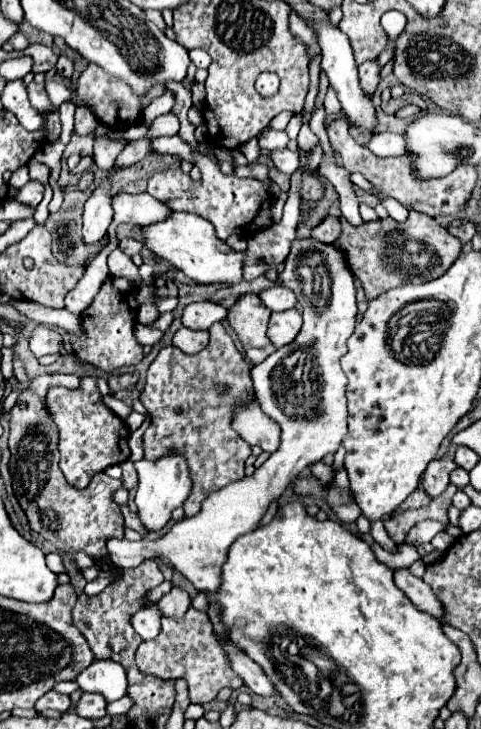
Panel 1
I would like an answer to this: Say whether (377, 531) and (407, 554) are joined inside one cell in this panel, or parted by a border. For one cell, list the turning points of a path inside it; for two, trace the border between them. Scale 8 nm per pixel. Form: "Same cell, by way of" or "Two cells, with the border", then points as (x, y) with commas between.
Two cells, with the border (375, 542), (379, 543), (381, 547), (383, 547), (386, 551), (389, 551), (390, 553), (396, 553), (398, 551), (398, 546)

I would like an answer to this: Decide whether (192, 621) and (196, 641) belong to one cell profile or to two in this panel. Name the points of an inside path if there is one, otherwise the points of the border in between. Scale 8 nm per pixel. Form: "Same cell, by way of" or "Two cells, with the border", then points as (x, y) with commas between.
Same cell, by way of (193, 631)

